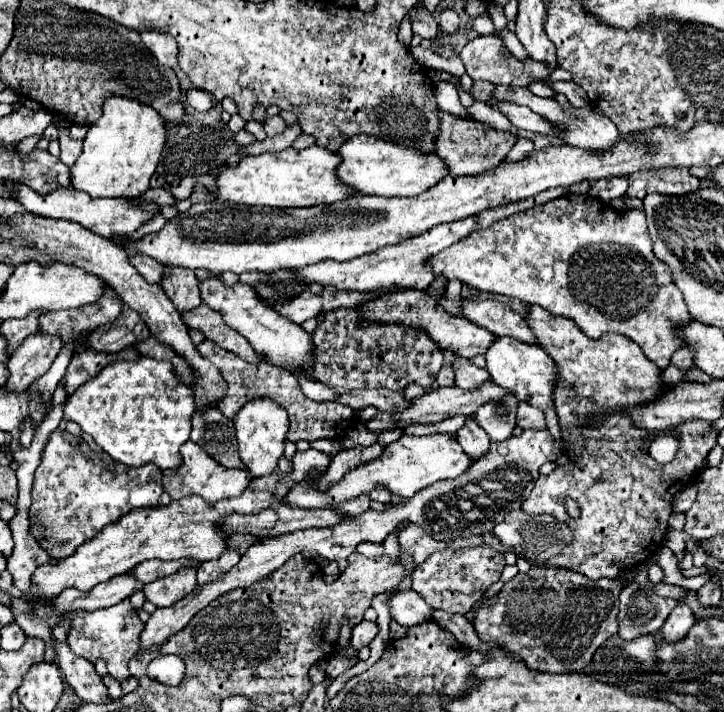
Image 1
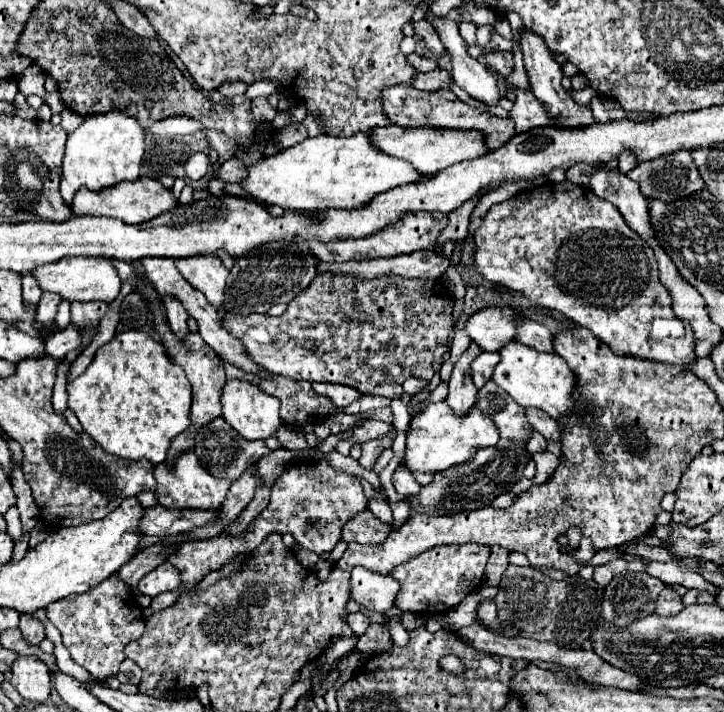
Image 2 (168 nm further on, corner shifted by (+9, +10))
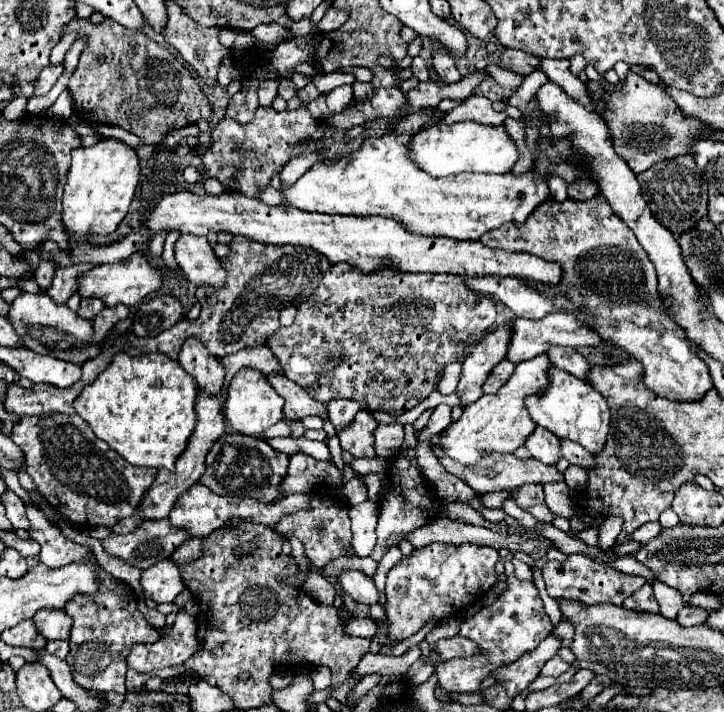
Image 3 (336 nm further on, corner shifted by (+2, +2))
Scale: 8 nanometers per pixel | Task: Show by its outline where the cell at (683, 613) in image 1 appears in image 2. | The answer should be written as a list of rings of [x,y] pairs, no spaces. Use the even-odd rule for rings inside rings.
[[[664,588],[660,592],[658,602],[656,602],[656,614],[660,614],[660,616],[674,616],[682,608],[684,608],[684,604],[682,604],[682,598],[680,598],[680,594],[676,590]]]

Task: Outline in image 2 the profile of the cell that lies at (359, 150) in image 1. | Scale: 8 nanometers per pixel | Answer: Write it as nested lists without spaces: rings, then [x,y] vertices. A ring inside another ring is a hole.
[[[378,126],[372,130],[372,138],[382,152],[408,160],[422,174],[436,174],[448,166],[454,166],[464,160],[480,158],[480,154],[488,154],[486,134],[480,130],[456,130],[456,128],[436,128],[436,126]]]

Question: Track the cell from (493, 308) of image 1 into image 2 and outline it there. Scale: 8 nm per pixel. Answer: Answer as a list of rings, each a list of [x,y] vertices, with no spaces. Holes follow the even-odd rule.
[[[518,318],[518,340],[538,352],[554,352],[554,334],[530,318]]]

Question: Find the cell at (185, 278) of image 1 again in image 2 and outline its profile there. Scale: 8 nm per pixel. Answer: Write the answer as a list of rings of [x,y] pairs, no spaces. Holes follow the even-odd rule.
[[[164,296],[164,306],[166,306],[166,318],[168,318],[170,330],[178,336],[180,342],[184,342],[184,336],[190,332],[188,326],[186,326],[188,314],[186,314],[184,306],[178,304],[178,302],[176,302],[174,298],[170,298],[170,296]]]

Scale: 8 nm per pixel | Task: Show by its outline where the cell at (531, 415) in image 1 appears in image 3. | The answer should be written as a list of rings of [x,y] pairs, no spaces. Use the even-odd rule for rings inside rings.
[[[561,438],[561,454],[571,464],[577,464],[583,468],[593,466],[593,454],[589,454],[583,446],[577,446],[577,442],[569,442],[569,440]]]

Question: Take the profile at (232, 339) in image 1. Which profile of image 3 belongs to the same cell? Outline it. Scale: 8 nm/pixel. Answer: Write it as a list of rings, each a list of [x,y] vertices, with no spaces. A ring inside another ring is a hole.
[[[333,266],[329,270],[329,274],[325,274],[325,278],[321,280],[321,286],[301,306],[297,306],[299,314],[297,314],[295,322],[289,328],[279,328],[277,332],[273,332],[273,338],[269,338],[265,344],[277,356],[277,360],[283,368],[283,374],[289,380],[293,380],[295,384],[299,384],[303,390],[307,390],[309,396],[319,402],[329,402],[331,398],[351,398],[351,400],[357,400],[361,404],[361,408],[369,410],[369,412],[385,410],[395,416],[403,414],[405,410],[423,402],[433,392],[437,372],[443,366],[447,366],[455,360],[461,360],[465,356],[465,350],[471,344],[477,344],[481,340],[481,336],[495,324],[495,302],[489,296],[469,290],[461,276],[411,274],[411,272],[395,272],[395,270],[381,270],[381,274],[357,274],[357,270],[349,270],[349,268],[353,268],[353,266]]]

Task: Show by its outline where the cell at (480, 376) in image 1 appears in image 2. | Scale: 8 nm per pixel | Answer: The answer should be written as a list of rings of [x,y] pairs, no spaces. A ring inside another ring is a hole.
[[[482,352],[478,358],[472,362],[472,380],[478,388],[482,388],[494,372],[494,366],[498,364],[498,354],[496,352]]]

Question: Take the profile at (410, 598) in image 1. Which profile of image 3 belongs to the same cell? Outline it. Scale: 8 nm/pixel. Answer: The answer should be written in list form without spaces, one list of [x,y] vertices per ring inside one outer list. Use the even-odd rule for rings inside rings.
[[[347,570],[339,576],[341,584],[343,584],[343,590],[359,604],[365,604],[365,606],[373,606],[373,604],[379,604],[379,590],[373,582],[373,578],[365,576],[363,572],[355,572],[355,570]]]

